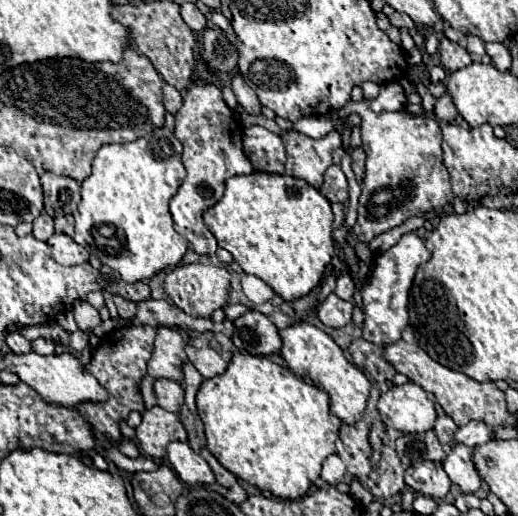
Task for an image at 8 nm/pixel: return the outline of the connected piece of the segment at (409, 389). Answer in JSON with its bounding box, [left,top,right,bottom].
[377,382,437,434]

